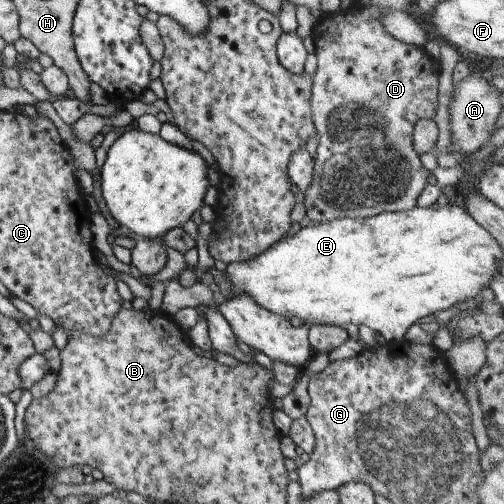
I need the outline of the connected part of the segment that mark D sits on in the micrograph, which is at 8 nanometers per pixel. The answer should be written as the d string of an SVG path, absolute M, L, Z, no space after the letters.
M351 5L346 10L339 10L335 14L324 14L313 24L311 38L314 44L314 53L316 56L316 71L312 74L312 85L310 88L310 106L312 121L316 126L317 146L315 146L314 175L310 185L306 188L304 194L304 209L310 224L319 224L322 222L337 220L343 217L357 219L371 218L381 213L392 213L393 211L404 211L415 206L415 201L419 196L425 179L430 171L426 170L419 161L419 154L413 148L412 130L418 120L432 119L435 116L437 108L437 75L438 62L430 59L422 47L408 45L393 36L389 35L383 29L381 24L382 8L373 5Z

